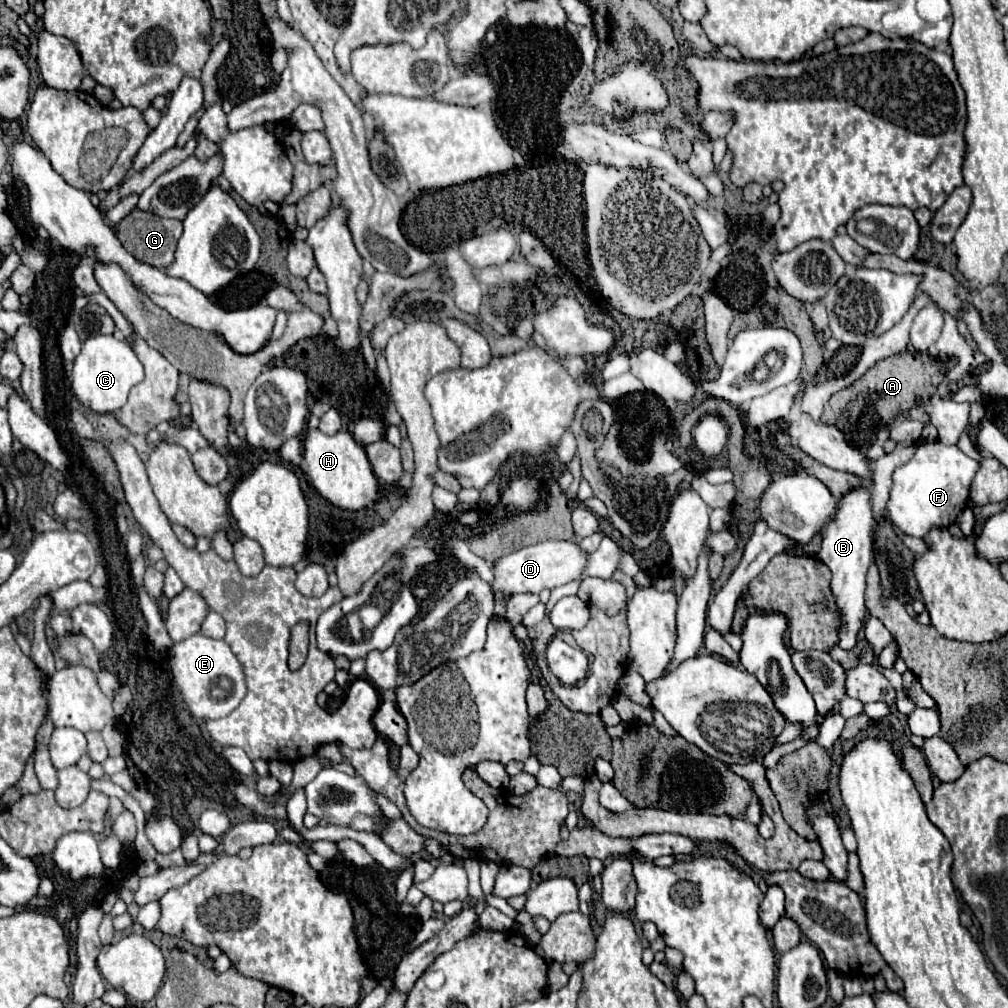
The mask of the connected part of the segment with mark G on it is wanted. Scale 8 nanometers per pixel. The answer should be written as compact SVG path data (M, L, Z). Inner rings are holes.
M133 209L119 225L117 225L117 237L121 245L143 263L149 263L159 269L167 269L175 259L175 247L183 233L183 225L177 219L161 219L159 215L153 215L149 211Z

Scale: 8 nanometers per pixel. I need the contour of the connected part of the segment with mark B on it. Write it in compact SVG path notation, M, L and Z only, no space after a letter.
M863 483L863 487L849 491L839 499L839 509L835 519L831 519L823 531L823 543L819 551L819 559L831 569L831 591L835 597L835 605L839 611L837 637L841 649L853 649L857 643L857 633L865 623L867 607L865 607L865 577L867 569L873 563L873 513L871 513L871 485Z

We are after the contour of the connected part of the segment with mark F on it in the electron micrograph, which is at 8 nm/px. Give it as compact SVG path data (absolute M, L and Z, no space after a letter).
M919 443L913 459L893 473L893 489L887 503L887 513L893 525L911 537L925 537L933 527L949 527L965 509L969 485L979 463L969 459L959 447L943 443Z

